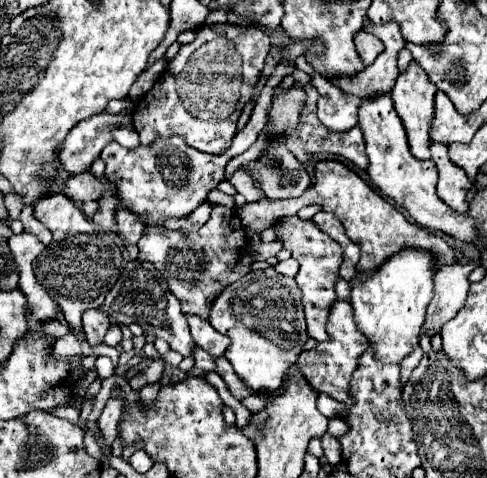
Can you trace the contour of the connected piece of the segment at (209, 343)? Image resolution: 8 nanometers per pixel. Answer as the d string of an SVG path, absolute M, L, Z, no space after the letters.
M186 316L186 320L190 324L190 334L200 348L204 348L210 356L222 356L224 354L224 350L230 344L230 340L226 336L216 332L206 320L202 320L198 316Z

